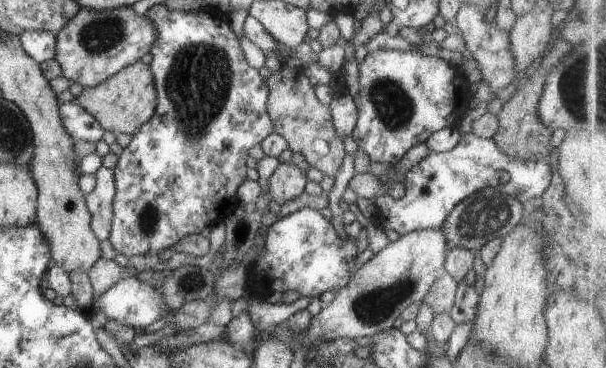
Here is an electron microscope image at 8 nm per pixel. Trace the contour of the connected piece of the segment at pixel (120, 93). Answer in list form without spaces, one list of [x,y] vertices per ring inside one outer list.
[[[138,60],[111,75],[104,83],[93,88],[84,88],[78,103],[104,128],[104,131],[134,135],[154,115],[157,91],[154,76],[148,64]]]

